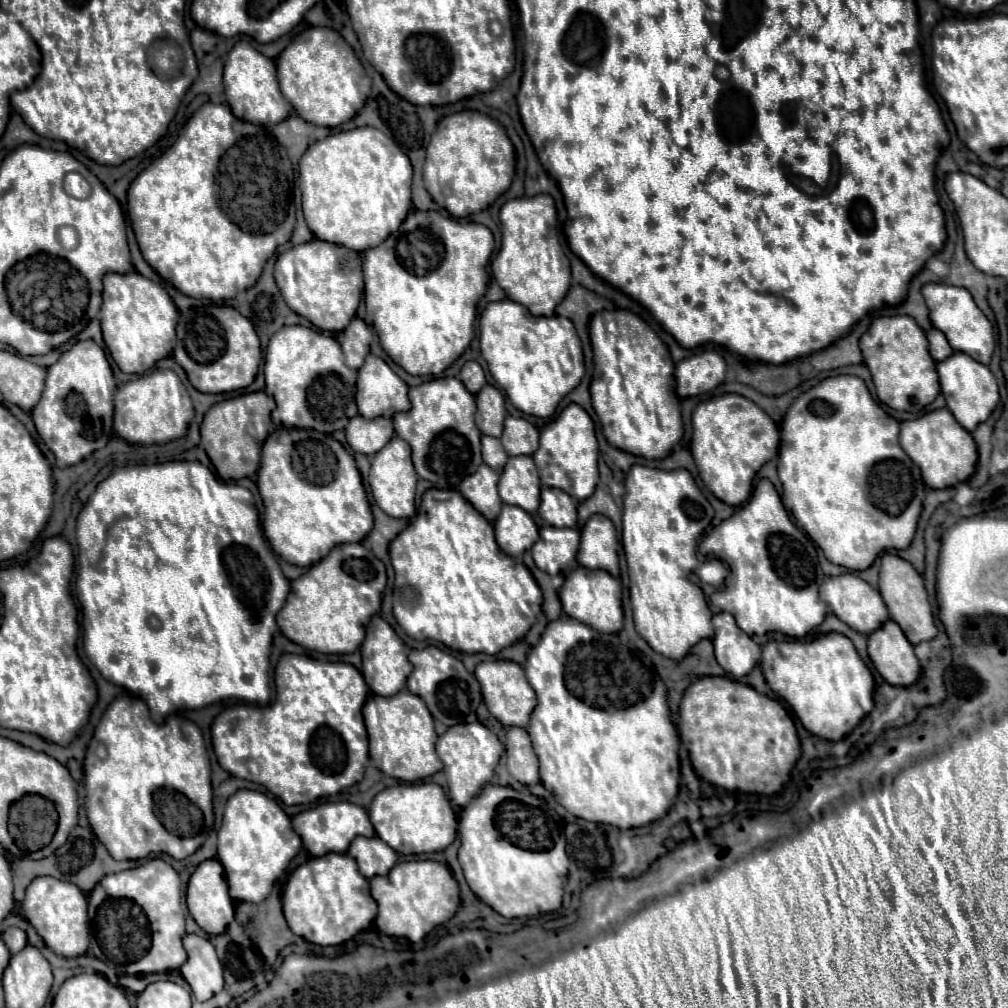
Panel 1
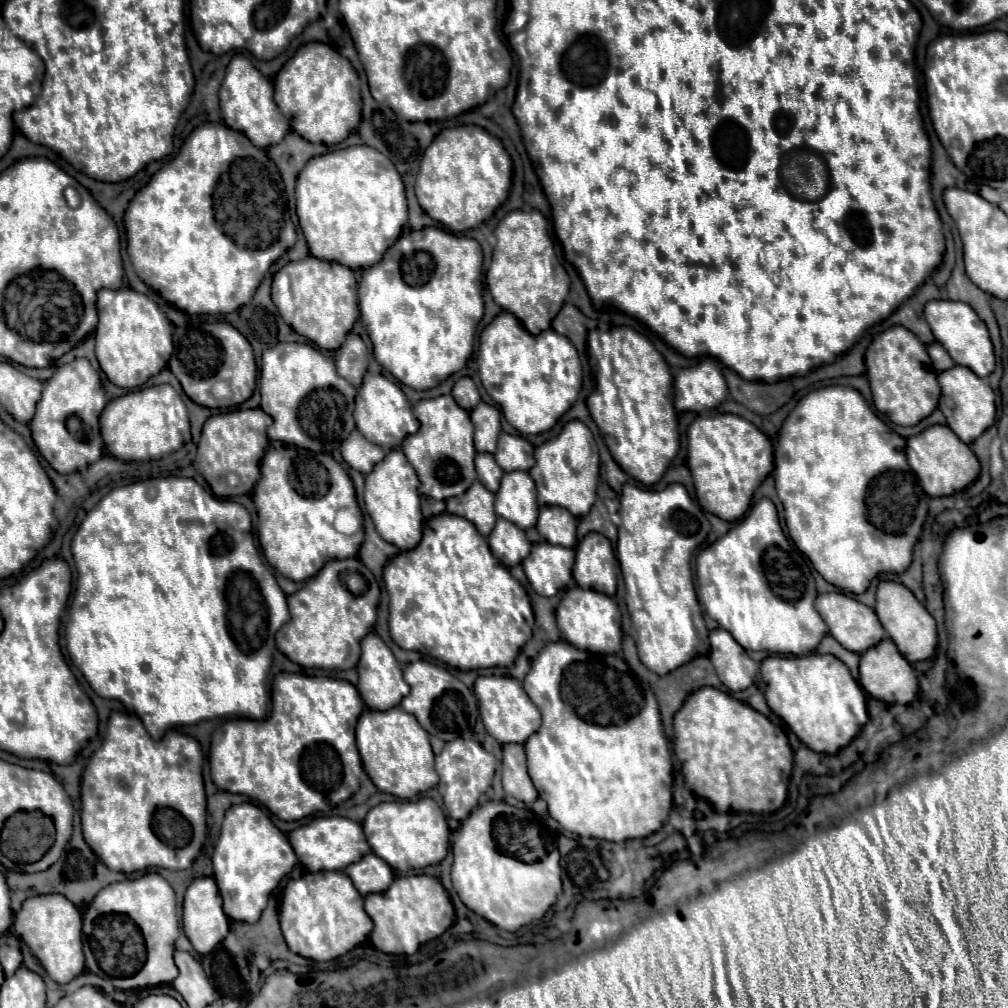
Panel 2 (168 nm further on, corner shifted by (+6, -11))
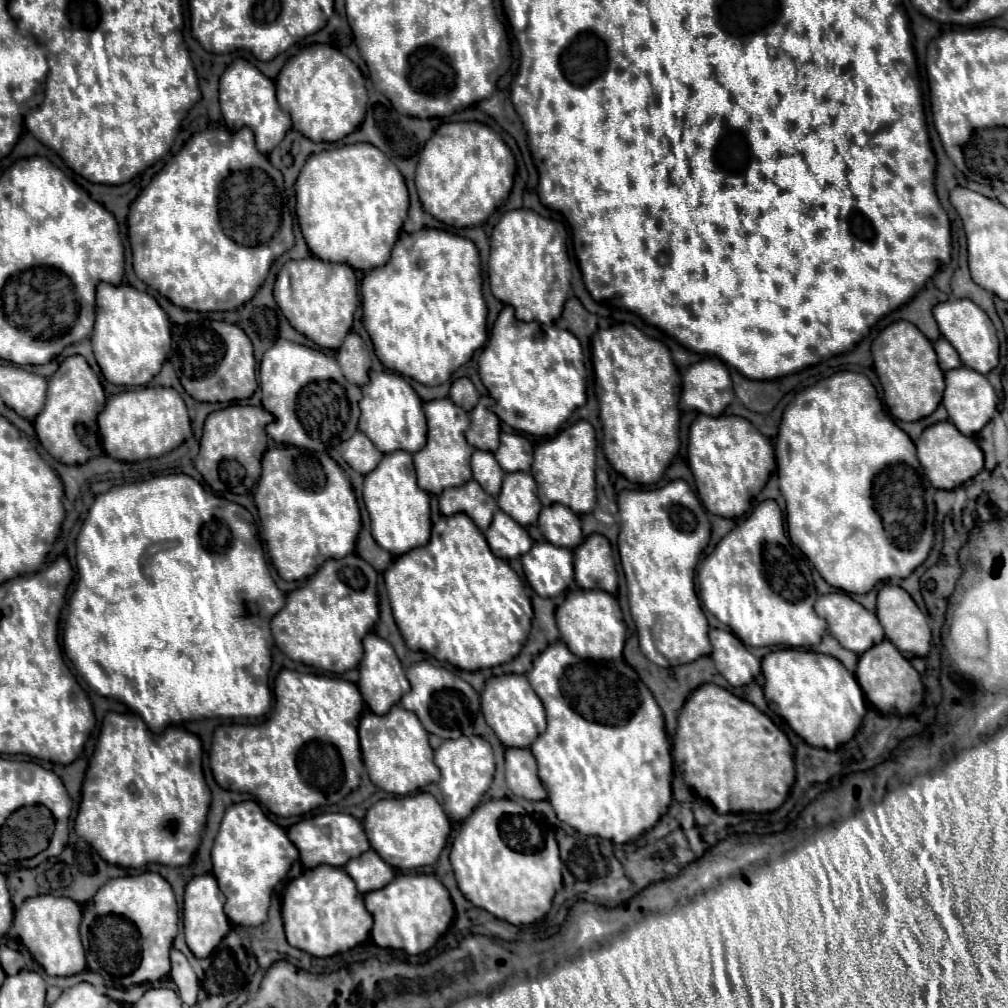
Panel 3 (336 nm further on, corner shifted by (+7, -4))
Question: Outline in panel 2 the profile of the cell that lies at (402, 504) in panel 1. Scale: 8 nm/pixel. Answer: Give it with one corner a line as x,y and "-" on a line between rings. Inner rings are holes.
392,450
376,468
366,474
364,504
378,534
400,550
412,550
422,536
422,510
418,496
420,480
400,450

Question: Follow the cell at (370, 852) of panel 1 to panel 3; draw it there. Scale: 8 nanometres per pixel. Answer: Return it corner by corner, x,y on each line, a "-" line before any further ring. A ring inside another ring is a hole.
373,849
351,859
345,865
345,871
355,881
359,893
369,893
369,891
381,889
395,877
395,869
391,865
387,865

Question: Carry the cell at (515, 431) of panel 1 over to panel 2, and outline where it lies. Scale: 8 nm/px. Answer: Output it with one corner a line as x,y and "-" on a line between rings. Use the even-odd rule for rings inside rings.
502,432
494,456
500,468
504,468
504,472
516,472
516,470
526,472
534,464
534,446
526,442
522,436
512,436

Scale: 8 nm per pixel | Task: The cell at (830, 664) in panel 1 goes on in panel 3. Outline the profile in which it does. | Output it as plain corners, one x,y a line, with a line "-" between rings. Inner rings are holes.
779,649
763,657
761,669
765,675
765,699
771,711
781,715
809,745
837,749
853,739
867,706
855,675
849,673
841,661
815,651

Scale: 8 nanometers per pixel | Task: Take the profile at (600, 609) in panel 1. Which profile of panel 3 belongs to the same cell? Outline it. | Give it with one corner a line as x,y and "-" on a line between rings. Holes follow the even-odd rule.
573,589
557,607
557,627
561,641
585,659
621,659
625,645
625,623
613,595
599,589

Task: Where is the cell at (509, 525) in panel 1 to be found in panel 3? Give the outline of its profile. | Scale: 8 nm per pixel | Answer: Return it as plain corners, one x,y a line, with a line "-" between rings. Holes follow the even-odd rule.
503,511
495,513
493,523
485,531
485,537
491,551
501,559
517,559
533,545
533,539
529,537
527,529
507,517
507,513

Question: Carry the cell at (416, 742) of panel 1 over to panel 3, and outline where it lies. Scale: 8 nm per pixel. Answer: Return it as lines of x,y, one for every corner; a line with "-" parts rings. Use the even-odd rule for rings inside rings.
393,705
385,715
377,715
365,709
359,719
357,731
369,779
383,791
409,795
429,783
439,781
439,769
435,769
433,749
427,739
429,733
423,729
415,713
407,713
407,709
403,709
401,705

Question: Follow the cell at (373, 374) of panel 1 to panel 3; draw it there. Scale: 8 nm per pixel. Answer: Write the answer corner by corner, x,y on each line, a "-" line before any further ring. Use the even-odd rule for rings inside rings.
369,371
369,383
361,387
363,399
359,401
361,417
359,417
359,429
383,449
383,453
391,453
397,449
403,449
407,453
415,453
419,445
423,445
427,435
427,421
423,413
423,401
419,395
411,389
411,385
397,373
387,371

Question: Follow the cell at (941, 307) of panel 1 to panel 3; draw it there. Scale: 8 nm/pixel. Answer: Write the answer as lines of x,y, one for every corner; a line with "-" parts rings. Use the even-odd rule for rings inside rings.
949,299
943,303
937,303
933,307
933,317
939,325
939,331
951,345
955,345
955,351
961,357
961,363
969,369
975,369
977,373
989,373
999,363
999,339
995,333
995,325
985,315
983,309
979,309
971,299

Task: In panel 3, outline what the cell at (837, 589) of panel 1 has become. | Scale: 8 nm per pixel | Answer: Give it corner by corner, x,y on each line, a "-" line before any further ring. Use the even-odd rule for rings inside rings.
827,593
827,595
819,595
815,601
815,611
819,613
819,617
823,617
829,625
829,633
849,651
861,655
863,651
867,651
871,645
877,645
879,641
883,641
883,627
879,625
879,619
875,617
873,611
865,609
861,603
857,603
855,599
851,599
847,593

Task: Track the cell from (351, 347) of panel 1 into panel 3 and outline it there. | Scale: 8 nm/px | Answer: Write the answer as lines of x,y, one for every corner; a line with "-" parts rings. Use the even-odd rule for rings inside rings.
351,331
343,345
337,349
335,359
343,371
343,375
347,377
347,381
355,383
355,385
365,385
367,383
367,373
371,367
371,357
363,345
363,339

